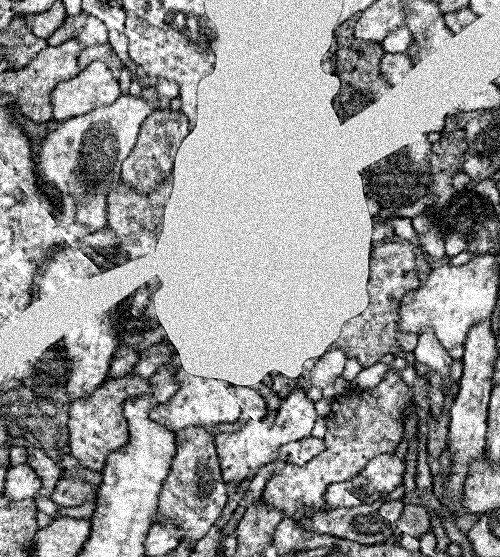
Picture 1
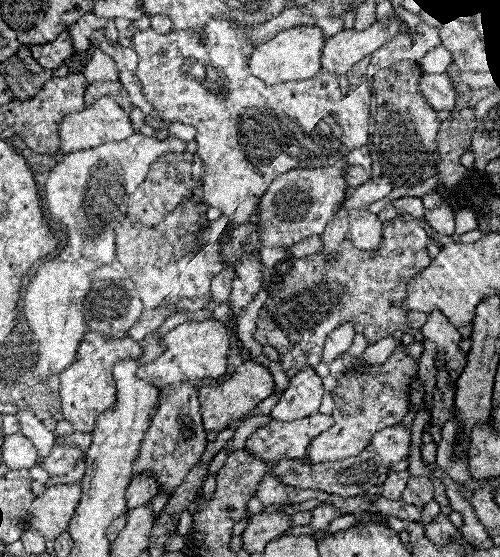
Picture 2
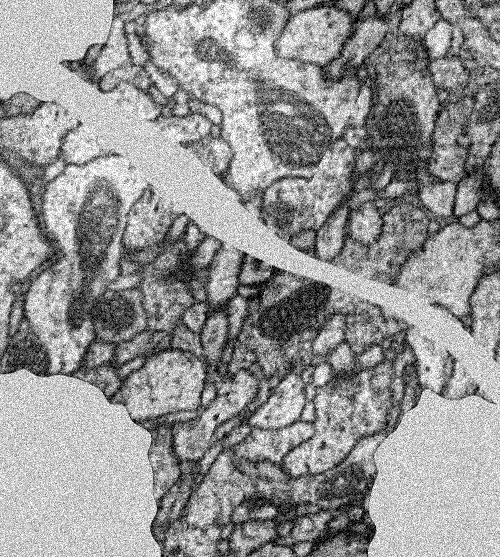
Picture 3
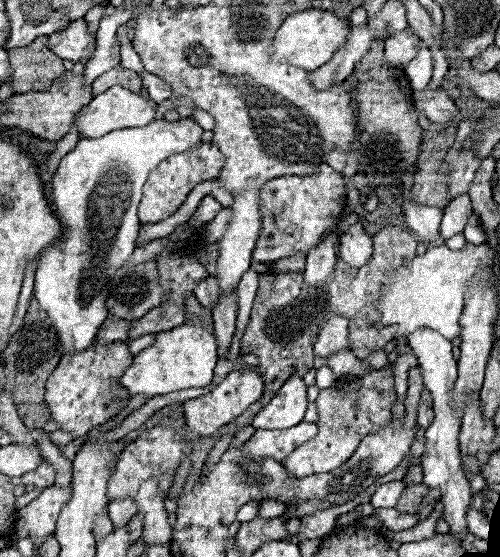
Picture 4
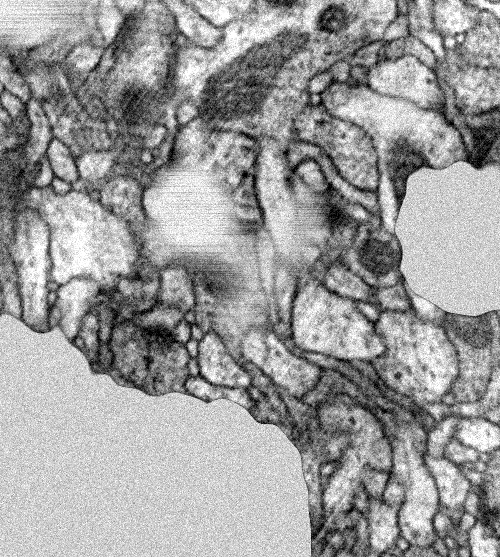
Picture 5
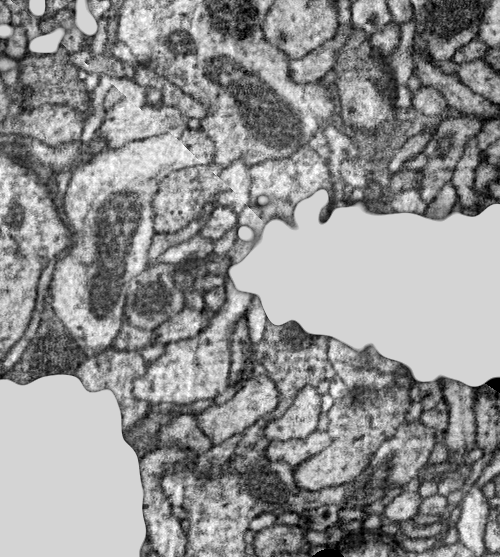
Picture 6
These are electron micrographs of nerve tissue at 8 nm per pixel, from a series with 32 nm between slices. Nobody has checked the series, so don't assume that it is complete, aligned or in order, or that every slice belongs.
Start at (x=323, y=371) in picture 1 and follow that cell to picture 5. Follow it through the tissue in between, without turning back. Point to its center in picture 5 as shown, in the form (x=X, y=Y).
(x=174, y=289)

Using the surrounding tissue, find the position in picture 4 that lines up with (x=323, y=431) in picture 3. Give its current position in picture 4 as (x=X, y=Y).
(x=328, y=431)

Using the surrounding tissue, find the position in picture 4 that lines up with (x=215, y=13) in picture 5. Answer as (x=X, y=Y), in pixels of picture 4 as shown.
(x=313, y=57)

